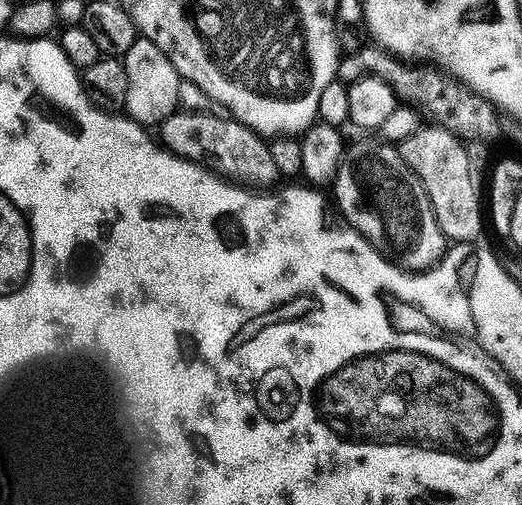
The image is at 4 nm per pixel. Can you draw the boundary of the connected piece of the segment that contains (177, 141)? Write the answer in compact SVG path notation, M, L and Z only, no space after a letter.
M176 110L165 117L161 122L161 128L167 151L186 156L187 159L196 162L206 161L205 158L208 156L216 169L224 168L219 170L236 181L250 182L255 186L270 185L267 183L273 178L276 179L279 171L277 166L273 166L273 154L269 154L269 150L263 152L268 146L268 141L238 120L228 118L226 115L223 115L224 117L217 115L214 111Z

